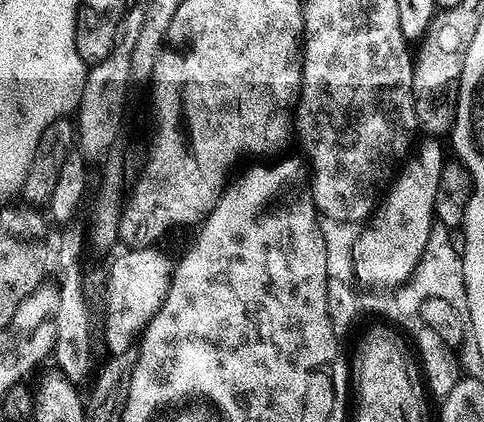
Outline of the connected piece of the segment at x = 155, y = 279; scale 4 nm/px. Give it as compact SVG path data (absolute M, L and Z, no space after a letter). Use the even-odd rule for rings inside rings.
M155 247L124 250L111 265L107 265L108 283L102 315L104 315L104 344L111 355L120 354L132 346L138 333L147 327L154 314L162 306L168 293L170 260L156 253Z

